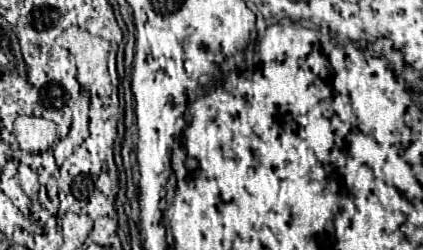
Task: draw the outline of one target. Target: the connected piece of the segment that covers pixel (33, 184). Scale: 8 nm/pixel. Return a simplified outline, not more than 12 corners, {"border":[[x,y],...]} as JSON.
{"border":[[19,164],[19,180],[26,192],[37,201],[40,188],[37,173],[29,166]]}

